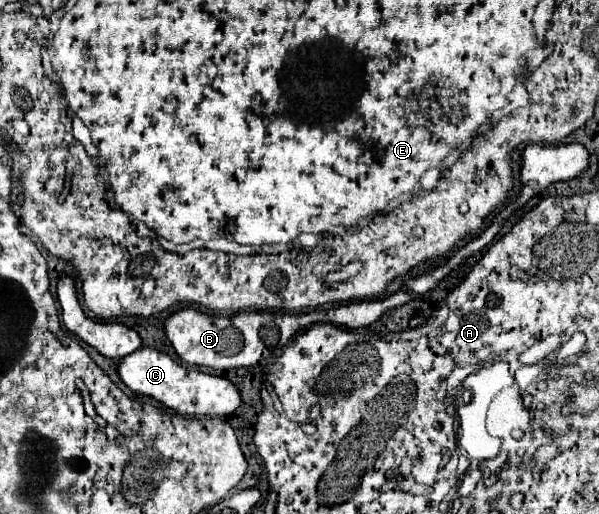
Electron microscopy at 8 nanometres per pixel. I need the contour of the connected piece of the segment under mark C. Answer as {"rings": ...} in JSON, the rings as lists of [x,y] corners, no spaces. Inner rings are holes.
{"rings":[[[139,348],[133,354],[121,358],[117,364],[117,372],[125,386],[135,394],[151,396],[167,408],[173,408],[175,412],[185,416],[225,418],[233,414],[241,404],[237,388],[227,378],[205,374],[199,370],[187,370],[185,366],[171,360],[167,354],[157,352],[153,348]]]}

